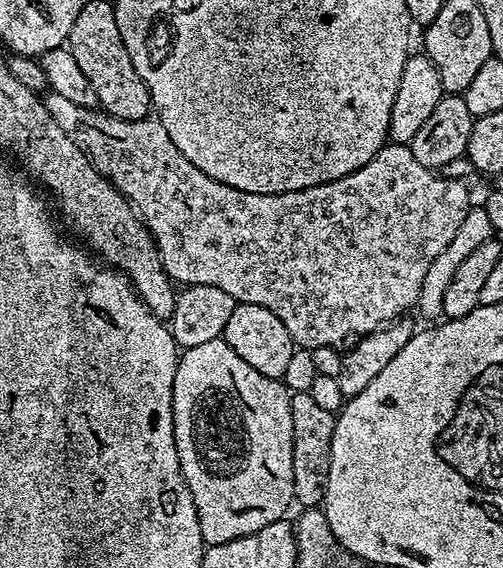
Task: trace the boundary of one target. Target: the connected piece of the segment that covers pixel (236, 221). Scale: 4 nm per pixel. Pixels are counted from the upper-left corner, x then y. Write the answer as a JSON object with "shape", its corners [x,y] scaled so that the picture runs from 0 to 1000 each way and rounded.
{"shape":[[[101,164],[85,169],[91,192],[99,206],[107,206],[109,217],[129,231],[175,273],[195,299],[227,324],[235,335],[252,347],[254,356],[270,366],[278,387],[294,398],[302,410],[302,421],[310,428],[310,437],[318,447],[322,467],[338,489],[358,502],[425,502],[433,509],[443,509],[465,523],[471,533],[495,533],[497,537],[521,537],[521,544],[537,544],[561,572],[569,572],[569,586],[577,586],[583,606],[596,614],[618,614],[622,611],[666,611],[670,614],[690,614],[700,606],[712,602],[720,593],[744,586],[755,576],[777,569],[789,558],[803,558],[813,553],[811,546],[821,546],[831,530],[831,519],[839,516],[839,495],[847,495],[847,474],[855,474],[855,460],[903,424],[903,410],[911,410],[911,396],[926,389],[926,379],[934,370],[930,357],[930,329],[915,315],[889,315],[883,305],[873,299],[839,290],[831,276],[823,276],[817,257],[799,252],[765,252],[759,262],[720,298],[680,312],[672,319],[656,319],[640,326],[610,329],[598,336],[571,336],[551,343],[523,343],[521,340],[489,340],[481,333],[465,333],[457,326],[441,326],[441,319],[425,319],[394,290],[370,283],[362,276],[362,262],[338,248],[338,234],[308,206],[276,210],[274,213],[250,213],[215,201],[205,192],[189,188],[165,188],[147,185],[133,171],[115,171]]]}

